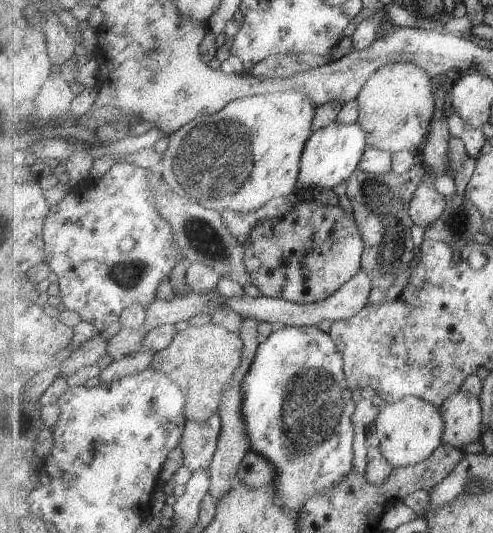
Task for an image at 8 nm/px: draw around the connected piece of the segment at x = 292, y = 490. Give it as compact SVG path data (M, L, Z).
M281 326L274 331L265 341L262 341L258 347L254 362L250 367L249 373L244 377L243 407L242 414L245 418L246 430L249 436L251 450L257 452L260 456L266 457L277 467L277 477L275 478L275 492L277 493L277 503L287 513L302 514L305 504L309 499L320 497L321 494L328 493L333 488L341 484L353 472L354 466L354 421L353 416L357 408L357 403L352 399L352 390L347 382L345 375L345 358L337 348L337 343L329 335L316 327L293 327Z

